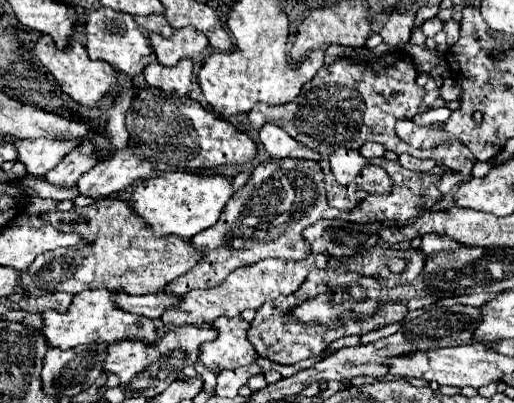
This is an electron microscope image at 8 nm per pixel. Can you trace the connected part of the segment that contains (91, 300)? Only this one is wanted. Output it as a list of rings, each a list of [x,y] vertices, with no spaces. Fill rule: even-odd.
[[[82,291],[76,293],[68,311],[66,313],[58,313],[58,311],[44,311],[42,319],[44,319],[44,327],[42,327],[42,335],[46,339],[46,343],[50,347],[58,347],[58,349],[72,349],[76,345],[88,345],[88,343],[116,343],[116,341],[132,341],[138,339],[144,345],[150,345],[152,341],[156,341],[156,327],[148,317],[140,317],[140,315],[130,315],[120,311],[114,301],[112,301],[110,291]]]

